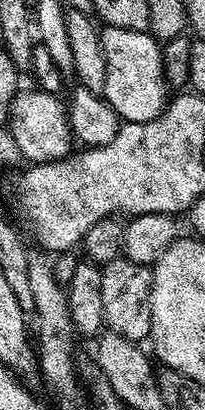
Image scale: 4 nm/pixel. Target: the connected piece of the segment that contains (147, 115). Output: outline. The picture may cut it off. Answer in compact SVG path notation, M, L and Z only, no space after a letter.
M105 26L100 29L100 34L105 59L103 95L111 110L115 110L118 118L127 124L151 122L159 118L171 99L171 89L163 74L162 45L148 30L140 32Z

